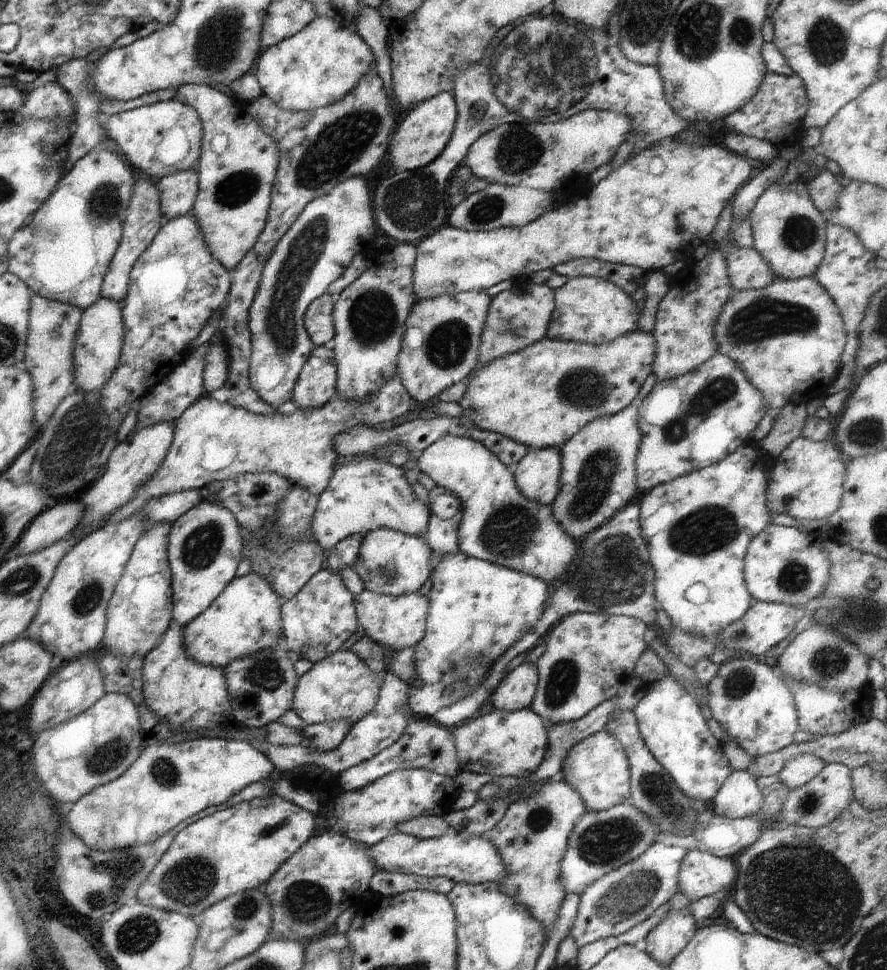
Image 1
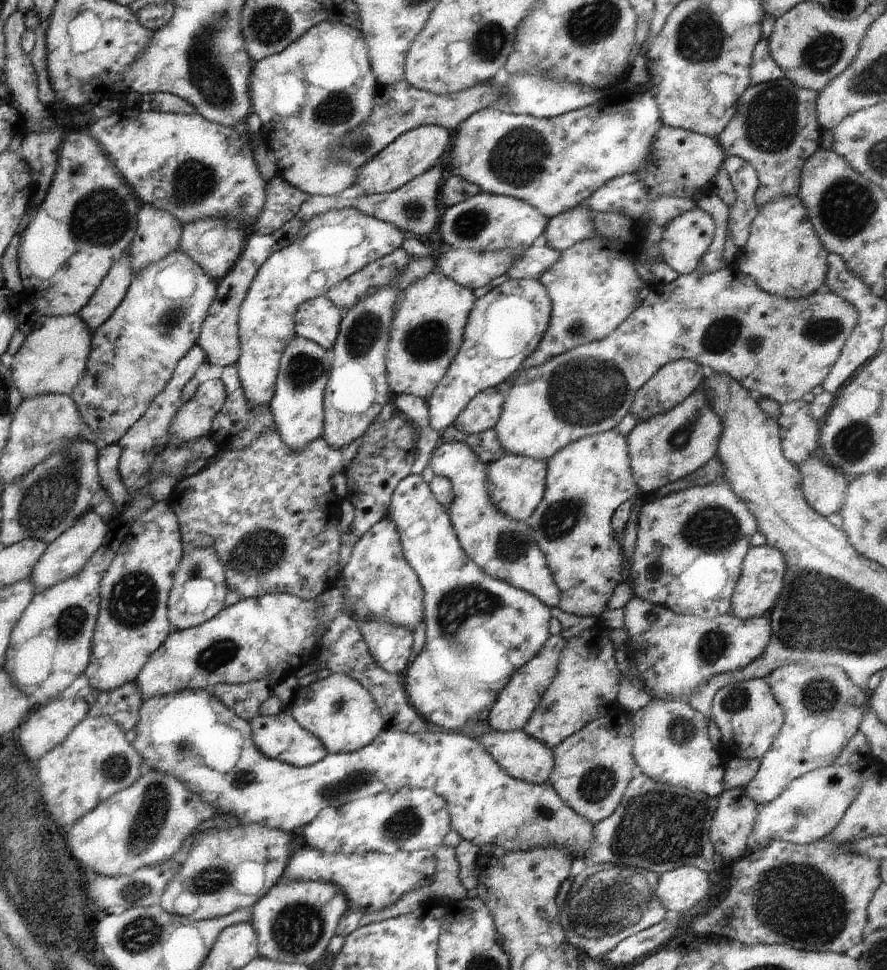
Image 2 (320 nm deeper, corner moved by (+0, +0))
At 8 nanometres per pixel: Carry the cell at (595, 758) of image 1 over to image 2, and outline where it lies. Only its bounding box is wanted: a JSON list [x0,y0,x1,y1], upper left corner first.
[549,706,638,825]

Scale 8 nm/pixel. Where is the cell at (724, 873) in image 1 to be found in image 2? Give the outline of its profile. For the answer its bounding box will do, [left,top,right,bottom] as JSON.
[656,866,711,913]

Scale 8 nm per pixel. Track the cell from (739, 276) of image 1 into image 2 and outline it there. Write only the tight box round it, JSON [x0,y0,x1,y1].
[449,86,663,219]

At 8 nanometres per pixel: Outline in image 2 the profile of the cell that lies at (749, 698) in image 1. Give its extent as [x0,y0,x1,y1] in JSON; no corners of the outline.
[711,679,784,759]

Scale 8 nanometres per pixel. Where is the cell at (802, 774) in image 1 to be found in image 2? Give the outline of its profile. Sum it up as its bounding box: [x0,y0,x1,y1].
[744,665,870,806]

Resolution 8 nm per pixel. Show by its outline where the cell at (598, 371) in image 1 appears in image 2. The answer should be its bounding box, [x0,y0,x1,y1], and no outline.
[493,266,859,461]

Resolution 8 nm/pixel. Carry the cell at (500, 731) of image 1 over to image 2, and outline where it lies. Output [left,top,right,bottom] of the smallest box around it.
[478,731,555,785]

